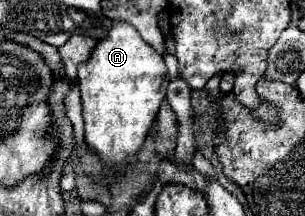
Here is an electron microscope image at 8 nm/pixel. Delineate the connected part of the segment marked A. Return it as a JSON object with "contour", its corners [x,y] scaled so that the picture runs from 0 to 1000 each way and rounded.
{"contour":[[[367,97],[354,153],[315,199],[289,282],[262,292],[249,394],[262,403],[289,681],[302,681],[334,745],[407,764],[420,718],[452,708],[511,560],[544,449],[551,319],[531,255],[511,245],[433,116],[413,97]]]}

